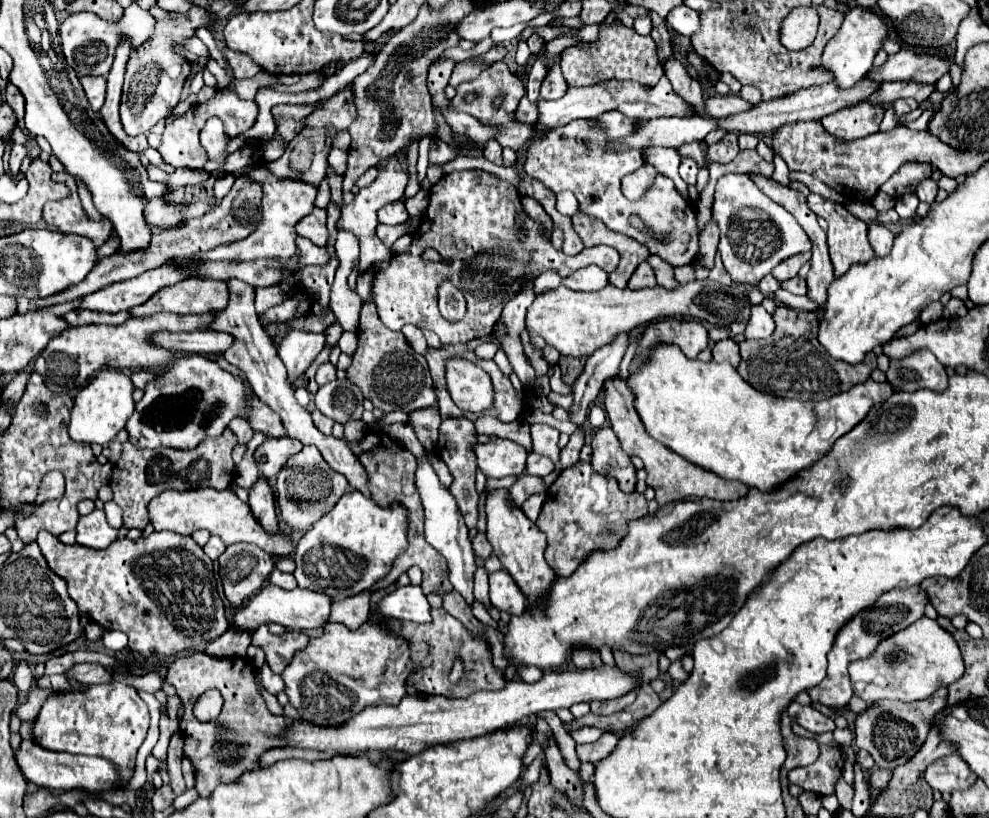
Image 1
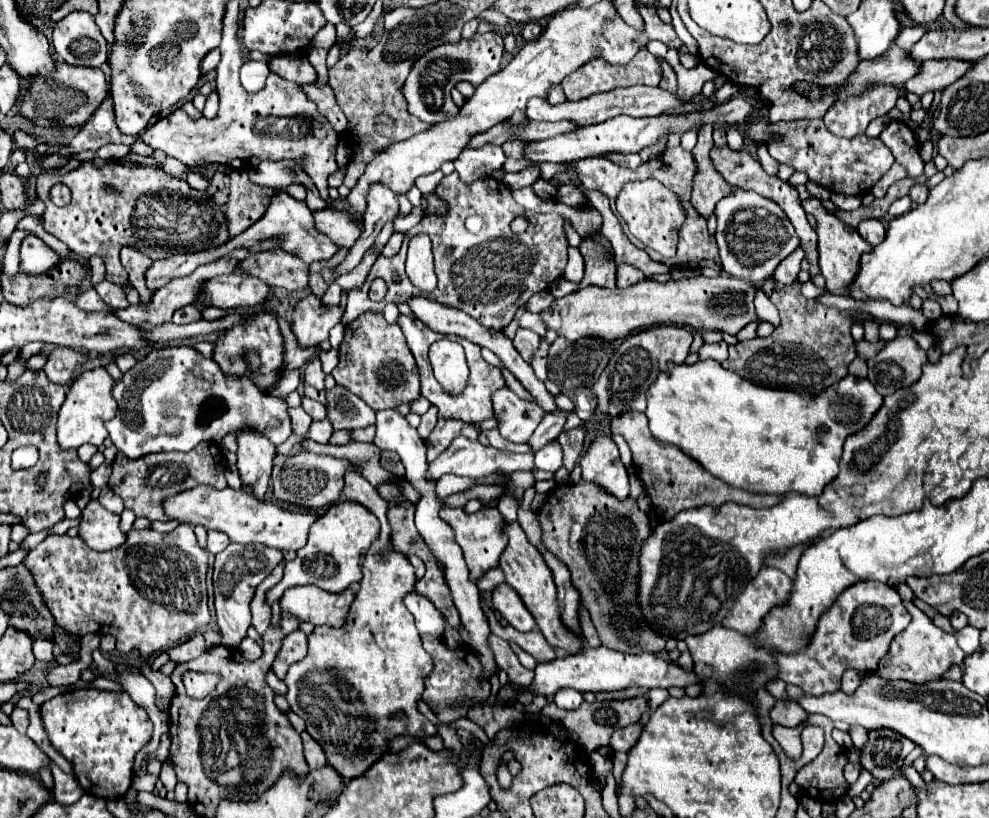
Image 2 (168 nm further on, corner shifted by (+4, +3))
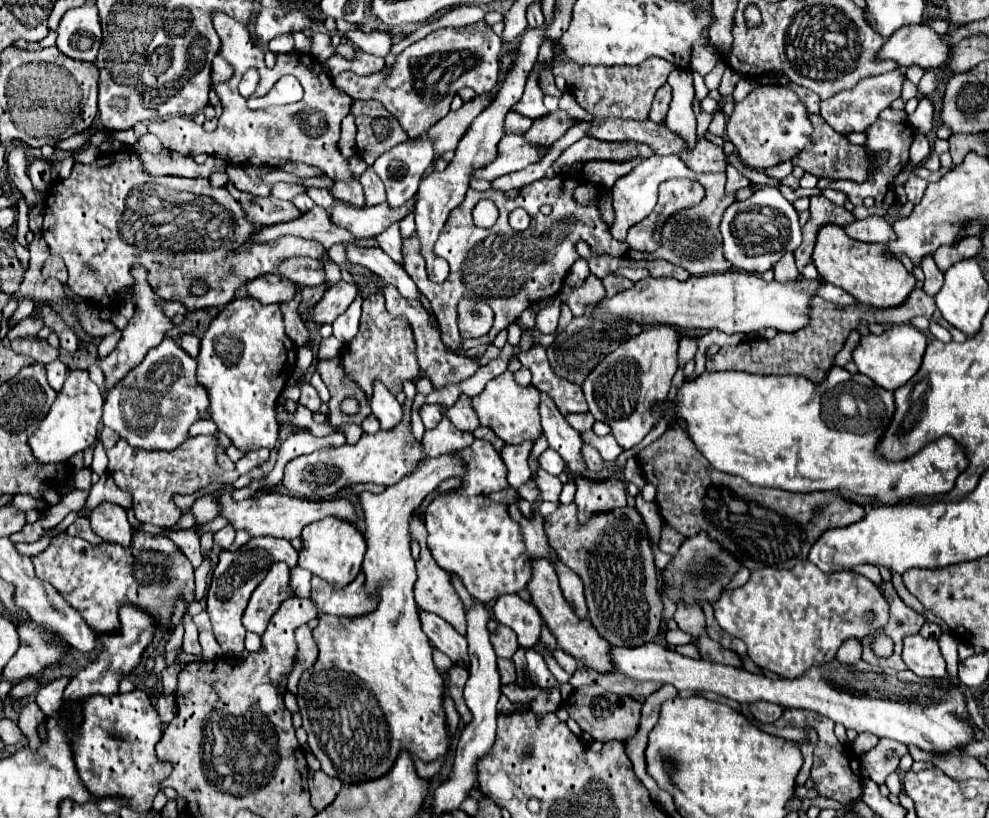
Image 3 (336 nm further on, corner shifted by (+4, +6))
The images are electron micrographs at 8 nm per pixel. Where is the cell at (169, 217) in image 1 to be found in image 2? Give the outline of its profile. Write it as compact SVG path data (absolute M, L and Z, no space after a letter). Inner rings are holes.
M86 161L80 169L68 171L66 175L38 175L36 195L46 205L42 213L44 229L66 243L80 259L100 255L106 263L108 281L120 285L124 283L124 267L120 263L120 249L124 245L140 249L150 259L162 259L172 253L206 251L230 239L222 205L210 203L206 191L190 189L186 181L156 169L130 169L118 163L108 163L98 169ZM54 183L70 187L70 205L56 207L50 201L48 191ZM110 185L122 195L106 193Z

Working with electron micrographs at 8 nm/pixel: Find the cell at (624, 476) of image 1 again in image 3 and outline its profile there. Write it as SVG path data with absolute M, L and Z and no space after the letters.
M572 476L576 484L576 506L578 506L578 522L586 524L592 512L608 512L614 508L626 506L626 488L620 480L592 482L582 476Z

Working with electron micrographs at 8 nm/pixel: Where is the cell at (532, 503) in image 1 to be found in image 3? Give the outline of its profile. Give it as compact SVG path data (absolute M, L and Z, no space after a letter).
M522 442L520 446L504 446L500 450L502 462L508 470L508 480L512 488L520 488L526 480L530 480L530 466L528 466L528 454L532 450L532 442Z

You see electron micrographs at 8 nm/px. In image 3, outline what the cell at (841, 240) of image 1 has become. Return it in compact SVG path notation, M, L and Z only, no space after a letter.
M828 224L818 232L814 248L814 264L822 280L846 290L860 304L872 308L892 308L906 302L906 296L914 290L916 278L894 256L886 256L886 244L864 244L846 236L844 228Z

